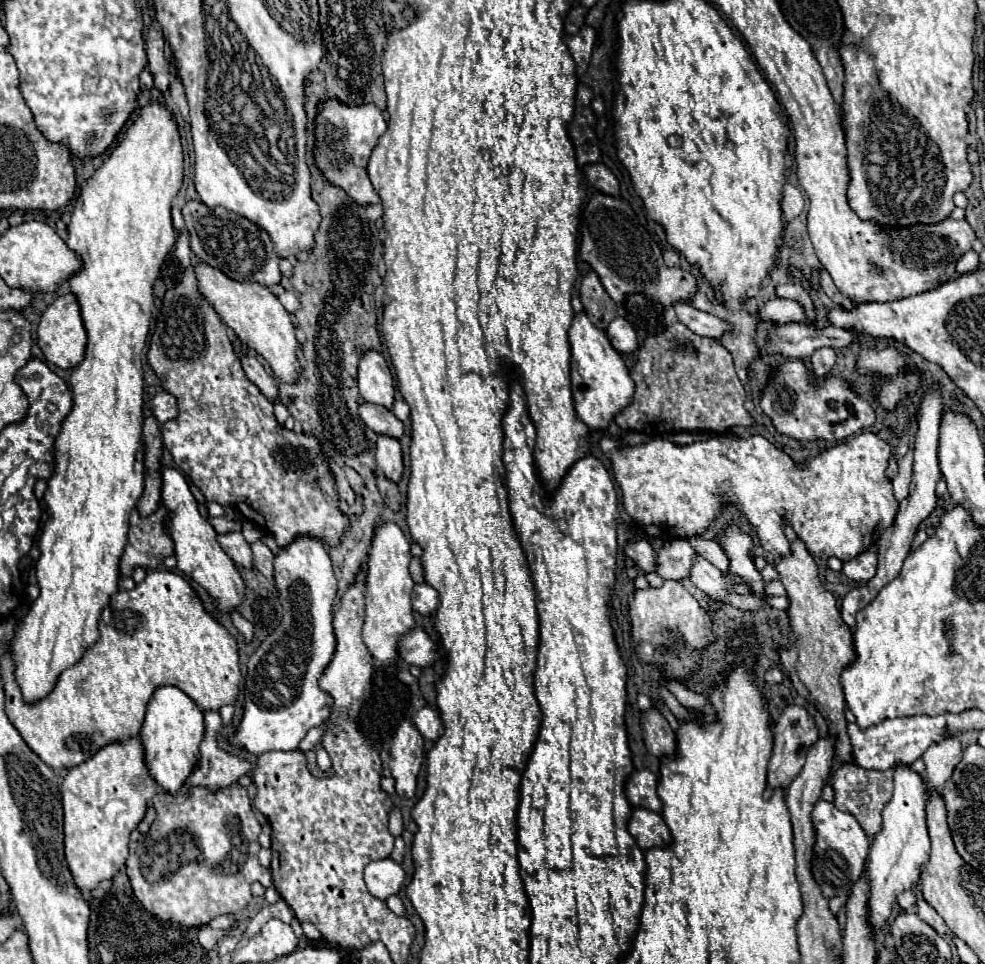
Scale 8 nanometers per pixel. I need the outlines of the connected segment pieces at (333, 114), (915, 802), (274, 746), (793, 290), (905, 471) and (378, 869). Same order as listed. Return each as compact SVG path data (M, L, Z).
M325 99L319 103L317 117L315 117L315 165L325 175L327 183L333 187L343 189L349 199L357 205L373 205L379 203L379 195L375 193L369 175L367 163L377 147L379 135L385 133L387 123L383 113L375 103L363 105L347 105L339 99Z
M895 765L895 789L891 801L883 809L883 829L873 839L867 859L867 873L869 873L869 911L871 923L875 931L891 917L897 893L909 889L913 883L919 881L921 865L929 859L931 843L925 825L925 783L921 775L913 773L907 765Z
M299 535L287 547L281 547L281 551L275 555L275 583L285 615L277 631L273 631L271 637L261 643L261 647L251 655L247 663L249 671L245 679L243 719L237 731L229 737L231 745L237 745L253 755L261 755L267 751L295 751L311 727L319 727L327 721L333 705L333 699L319 689L319 677L335 653L331 605L335 599L337 581L333 575L331 559L321 539L313 535Z
M785 283L785 285L777 285L777 295L783 295L783 297L787 297L787 299L795 299L795 301L799 301L801 305L805 305L805 309L809 311L809 319L811 321L815 321L815 309L813 309L813 301L811 301L811 297L809 297L809 293L799 285L799 283Z
M913 449L907 451L907 455L899 461L899 473L893 479L893 491L895 497L901 501L909 495L909 483L911 483L911 465L913 465Z
M379 859L365 867L365 885L369 893L381 901L399 893L405 879L405 871L393 859Z

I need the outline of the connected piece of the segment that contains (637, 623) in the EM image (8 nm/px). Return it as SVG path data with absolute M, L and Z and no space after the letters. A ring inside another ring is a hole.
M665 581L663 587L647 587L635 591L629 607L631 635L639 645L639 659L651 661L657 667L665 667L671 677L685 677L699 661L699 649L705 647L713 635L709 633L709 617L693 595L689 595L679 581Z

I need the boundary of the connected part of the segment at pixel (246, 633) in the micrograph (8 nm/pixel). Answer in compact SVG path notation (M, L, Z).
M237 611L233 612L230 617L234 626L241 632L241 635L243 635L243 638L247 642L252 642L254 640L254 626Z

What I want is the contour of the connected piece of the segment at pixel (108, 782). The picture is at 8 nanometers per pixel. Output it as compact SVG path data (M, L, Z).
M141 737L111 741L91 759L71 767L63 785L61 801L65 811L65 859L77 887L85 893L103 879L113 879L129 855L129 835L145 817L147 801L159 791L145 765Z

